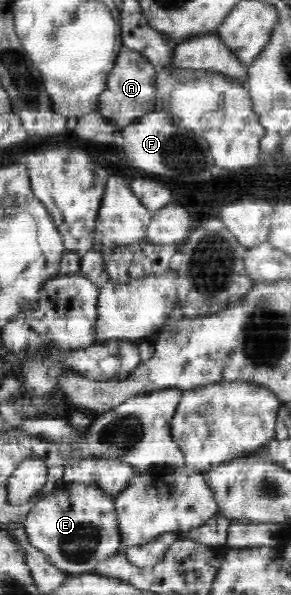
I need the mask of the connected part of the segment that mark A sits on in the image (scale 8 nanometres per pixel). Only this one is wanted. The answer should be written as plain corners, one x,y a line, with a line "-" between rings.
127,46
122,47
110,71
106,90
100,95
98,110
116,126
132,124
136,118
152,111
156,104
156,89
160,88
157,73
157,69
146,54

